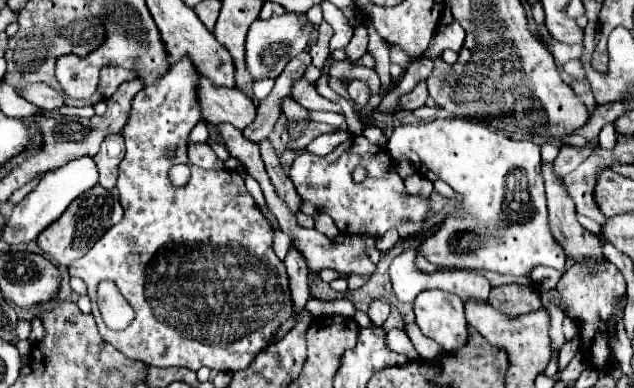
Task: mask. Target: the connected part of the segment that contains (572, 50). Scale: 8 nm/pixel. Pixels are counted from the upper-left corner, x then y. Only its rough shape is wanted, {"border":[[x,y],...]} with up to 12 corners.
{"border":[[542,27],[543,40],[552,48],[563,81],[572,87],[572,79],[563,66],[579,59],[583,43],[568,45],[550,36]]}

